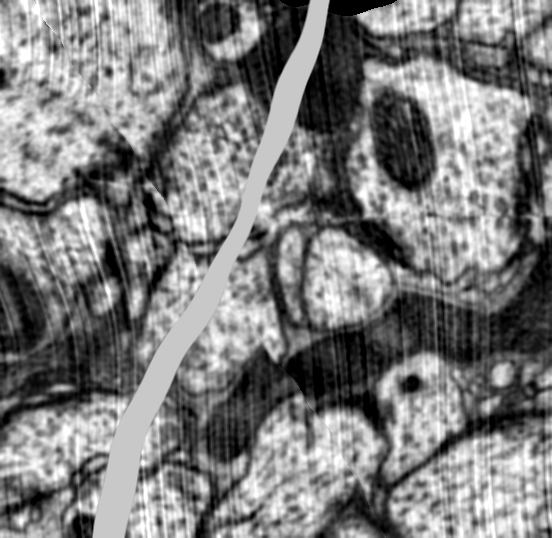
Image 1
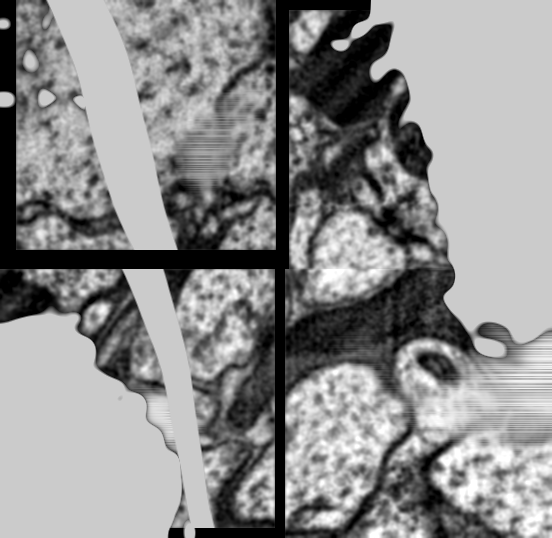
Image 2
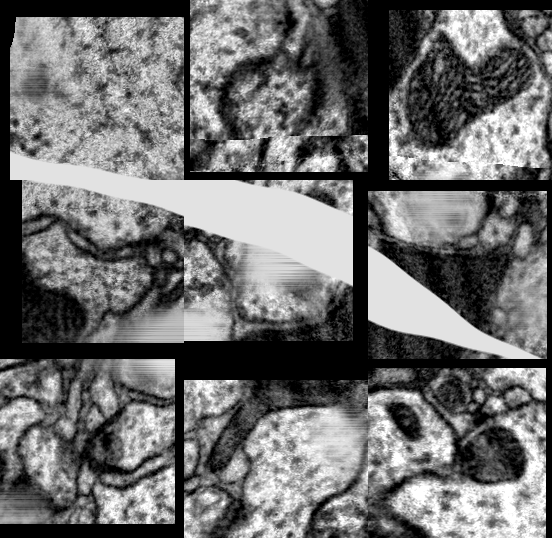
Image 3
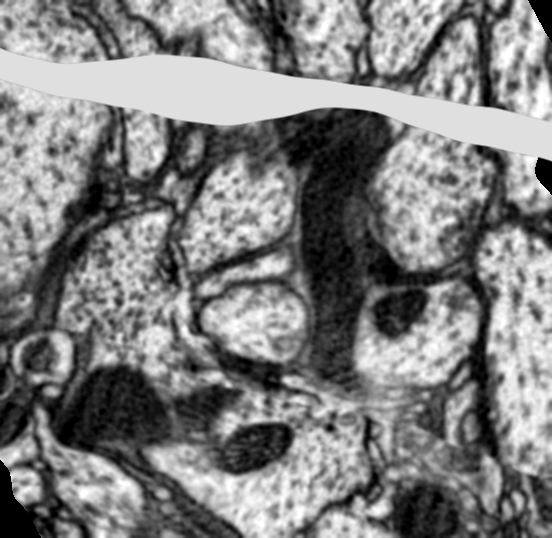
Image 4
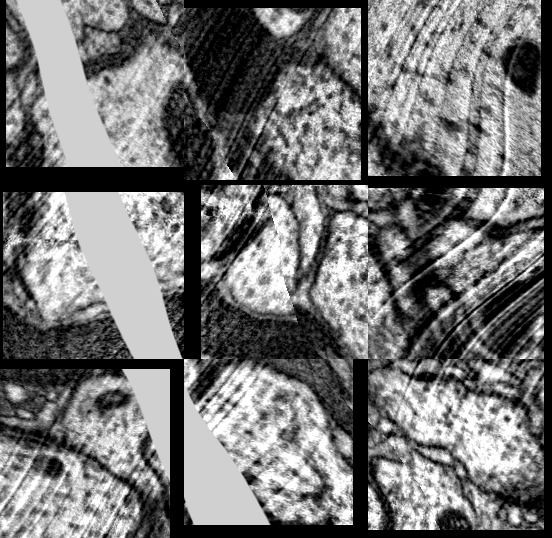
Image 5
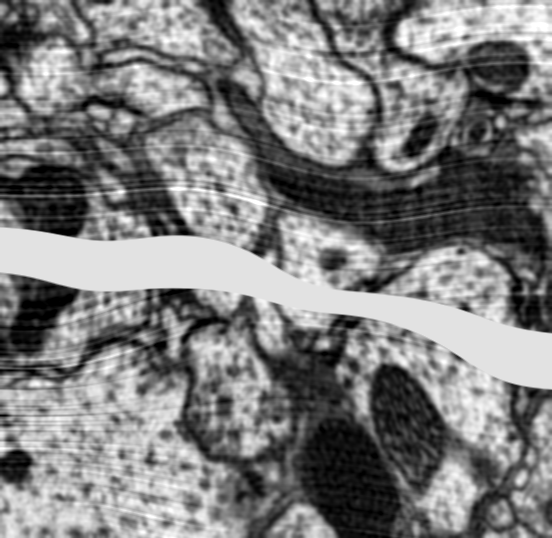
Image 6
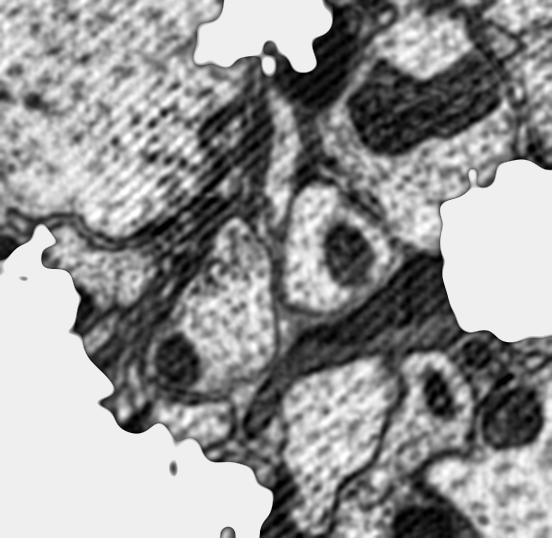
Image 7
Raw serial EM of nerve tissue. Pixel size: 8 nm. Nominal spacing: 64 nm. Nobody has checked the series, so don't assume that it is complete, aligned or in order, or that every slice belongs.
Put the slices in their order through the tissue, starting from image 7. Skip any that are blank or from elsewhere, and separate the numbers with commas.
7, 3, 6, 2, 5, 1, 4

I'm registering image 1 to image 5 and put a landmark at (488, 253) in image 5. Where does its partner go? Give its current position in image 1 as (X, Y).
(56, 233)

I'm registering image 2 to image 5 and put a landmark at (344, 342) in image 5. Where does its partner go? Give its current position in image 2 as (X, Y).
(244, 349)

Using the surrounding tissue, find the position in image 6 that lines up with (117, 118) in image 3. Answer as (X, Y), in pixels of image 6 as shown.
(94, 435)

